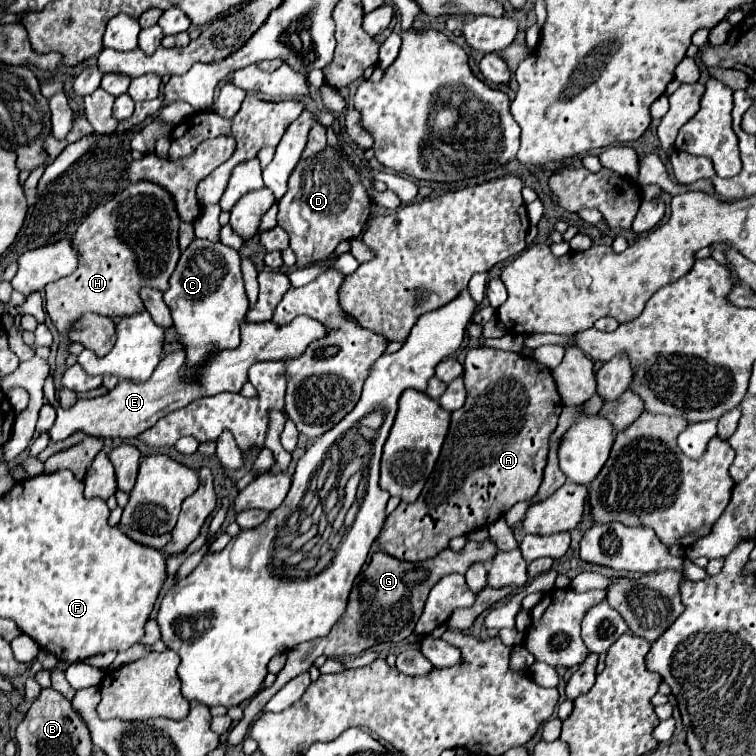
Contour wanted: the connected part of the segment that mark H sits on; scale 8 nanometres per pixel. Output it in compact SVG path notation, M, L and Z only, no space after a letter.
M151 182L129 184L107 204L95 208L73 234L73 246L79 252L75 272L45 288L45 310L59 334L67 336L67 326L87 312L123 318L143 310L137 294L143 286L165 292L181 254L177 244L179 224L171 196Z

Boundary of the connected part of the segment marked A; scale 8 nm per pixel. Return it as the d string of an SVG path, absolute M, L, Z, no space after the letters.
M471 348L465 356L463 366L467 400L463 408L451 414L451 426L443 450L431 472L433 496L425 498L421 494L419 500L413 504L401 502L395 512L387 516L383 532L377 540L377 546L383 552L399 560L417 562L437 556L449 546L451 538L465 536L481 526L489 526L495 520L503 518L513 504L533 498L543 480L543 468L549 452L549 436L555 430L557 418L563 408L551 370L533 358L503 352L497 348Z

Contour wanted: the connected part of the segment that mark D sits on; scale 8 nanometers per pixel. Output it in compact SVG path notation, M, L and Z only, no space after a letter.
M325 148L317 156L299 160L289 176L289 190L279 202L277 224L289 234L297 268L327 260L339 242L357 238L371 214L371 200L355 168L335 148Z

